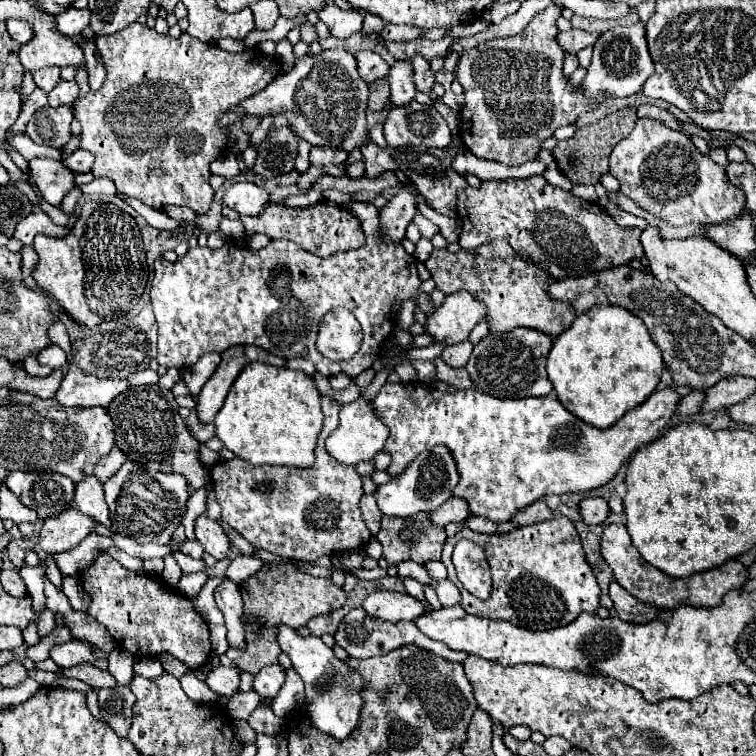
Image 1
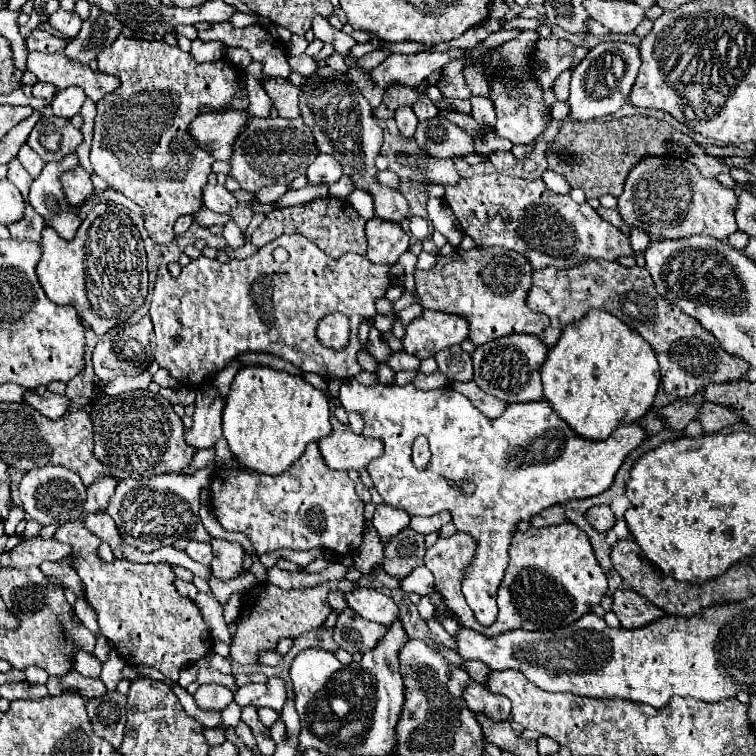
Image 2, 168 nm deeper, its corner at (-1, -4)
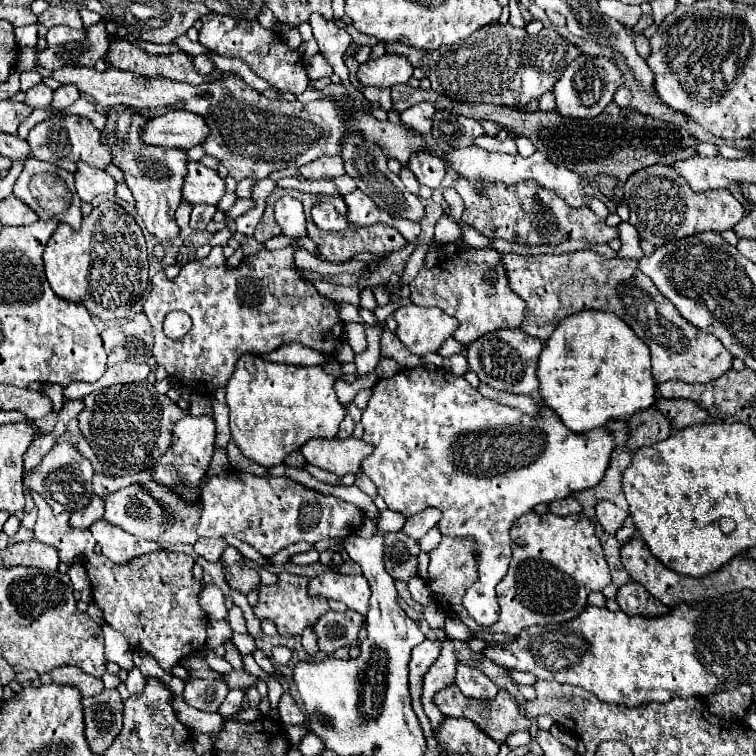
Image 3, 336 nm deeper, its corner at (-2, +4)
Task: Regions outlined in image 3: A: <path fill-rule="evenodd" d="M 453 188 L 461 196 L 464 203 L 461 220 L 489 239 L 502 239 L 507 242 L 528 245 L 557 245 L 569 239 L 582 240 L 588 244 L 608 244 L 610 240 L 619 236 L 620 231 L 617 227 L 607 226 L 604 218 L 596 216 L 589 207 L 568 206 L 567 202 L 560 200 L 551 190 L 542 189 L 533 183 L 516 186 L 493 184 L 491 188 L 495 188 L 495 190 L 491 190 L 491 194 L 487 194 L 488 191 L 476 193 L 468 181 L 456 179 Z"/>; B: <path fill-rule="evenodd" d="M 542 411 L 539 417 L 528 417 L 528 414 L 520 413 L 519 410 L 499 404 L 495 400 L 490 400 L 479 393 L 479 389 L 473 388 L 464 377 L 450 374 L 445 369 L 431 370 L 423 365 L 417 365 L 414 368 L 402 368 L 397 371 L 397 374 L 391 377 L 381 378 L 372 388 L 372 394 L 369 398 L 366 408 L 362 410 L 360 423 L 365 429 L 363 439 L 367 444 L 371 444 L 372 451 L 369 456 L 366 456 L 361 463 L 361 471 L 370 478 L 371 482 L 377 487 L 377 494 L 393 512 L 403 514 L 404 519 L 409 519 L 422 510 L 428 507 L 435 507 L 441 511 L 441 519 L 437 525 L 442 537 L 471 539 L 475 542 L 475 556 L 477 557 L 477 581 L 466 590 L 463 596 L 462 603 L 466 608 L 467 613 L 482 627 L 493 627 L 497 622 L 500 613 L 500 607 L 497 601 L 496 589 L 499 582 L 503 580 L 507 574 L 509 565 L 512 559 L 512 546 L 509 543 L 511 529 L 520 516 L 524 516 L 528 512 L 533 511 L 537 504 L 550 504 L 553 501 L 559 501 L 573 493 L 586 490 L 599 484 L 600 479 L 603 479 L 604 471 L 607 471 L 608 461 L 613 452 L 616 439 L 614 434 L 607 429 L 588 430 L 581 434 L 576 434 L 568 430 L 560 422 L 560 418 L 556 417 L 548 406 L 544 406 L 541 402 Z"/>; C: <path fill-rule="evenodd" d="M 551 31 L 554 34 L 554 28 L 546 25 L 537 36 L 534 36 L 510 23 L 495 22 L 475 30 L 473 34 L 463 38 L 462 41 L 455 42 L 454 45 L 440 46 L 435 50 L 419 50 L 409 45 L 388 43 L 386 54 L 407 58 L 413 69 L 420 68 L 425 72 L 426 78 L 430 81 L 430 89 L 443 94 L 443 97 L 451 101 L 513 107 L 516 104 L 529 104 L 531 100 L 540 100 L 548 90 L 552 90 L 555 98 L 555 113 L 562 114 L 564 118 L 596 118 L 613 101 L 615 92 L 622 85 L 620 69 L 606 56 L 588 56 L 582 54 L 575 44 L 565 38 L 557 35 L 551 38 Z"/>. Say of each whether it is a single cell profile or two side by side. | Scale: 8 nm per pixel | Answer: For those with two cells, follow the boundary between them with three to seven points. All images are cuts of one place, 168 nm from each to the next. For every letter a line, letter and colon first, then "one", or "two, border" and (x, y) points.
A: one
B: one
C: two, border (581, 54), (564, 69), (554, 82), (552, 89)

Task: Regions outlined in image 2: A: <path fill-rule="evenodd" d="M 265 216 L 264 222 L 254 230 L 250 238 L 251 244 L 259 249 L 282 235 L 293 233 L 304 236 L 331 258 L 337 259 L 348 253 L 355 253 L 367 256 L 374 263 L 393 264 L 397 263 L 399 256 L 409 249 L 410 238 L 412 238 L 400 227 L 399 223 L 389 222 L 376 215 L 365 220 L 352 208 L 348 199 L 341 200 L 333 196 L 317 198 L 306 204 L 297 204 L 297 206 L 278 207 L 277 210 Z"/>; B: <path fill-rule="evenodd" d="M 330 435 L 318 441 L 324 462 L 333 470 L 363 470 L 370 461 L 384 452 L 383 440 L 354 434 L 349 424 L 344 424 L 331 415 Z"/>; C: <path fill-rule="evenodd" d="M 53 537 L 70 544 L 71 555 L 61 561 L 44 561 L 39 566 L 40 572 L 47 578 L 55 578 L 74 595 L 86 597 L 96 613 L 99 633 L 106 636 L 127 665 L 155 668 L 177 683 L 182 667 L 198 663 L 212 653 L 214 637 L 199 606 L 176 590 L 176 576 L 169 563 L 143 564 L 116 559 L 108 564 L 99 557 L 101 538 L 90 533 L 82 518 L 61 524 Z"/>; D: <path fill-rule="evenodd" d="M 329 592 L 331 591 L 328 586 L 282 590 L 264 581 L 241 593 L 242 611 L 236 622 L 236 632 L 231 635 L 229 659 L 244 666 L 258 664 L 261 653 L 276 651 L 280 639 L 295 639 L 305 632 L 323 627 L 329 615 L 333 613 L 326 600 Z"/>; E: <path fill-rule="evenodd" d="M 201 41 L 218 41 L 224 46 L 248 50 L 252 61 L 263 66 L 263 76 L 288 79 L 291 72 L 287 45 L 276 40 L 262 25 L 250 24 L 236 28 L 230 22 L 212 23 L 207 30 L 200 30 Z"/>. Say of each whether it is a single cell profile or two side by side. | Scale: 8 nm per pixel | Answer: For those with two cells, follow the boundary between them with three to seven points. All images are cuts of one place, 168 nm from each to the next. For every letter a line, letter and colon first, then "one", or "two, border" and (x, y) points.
A: two, border (365, 220), (365, 237), (365, 254)
B: one
C: two, border (71, 555), (76, 558), (74, 567), (81, 580), (83, 594)
D: one
E: one

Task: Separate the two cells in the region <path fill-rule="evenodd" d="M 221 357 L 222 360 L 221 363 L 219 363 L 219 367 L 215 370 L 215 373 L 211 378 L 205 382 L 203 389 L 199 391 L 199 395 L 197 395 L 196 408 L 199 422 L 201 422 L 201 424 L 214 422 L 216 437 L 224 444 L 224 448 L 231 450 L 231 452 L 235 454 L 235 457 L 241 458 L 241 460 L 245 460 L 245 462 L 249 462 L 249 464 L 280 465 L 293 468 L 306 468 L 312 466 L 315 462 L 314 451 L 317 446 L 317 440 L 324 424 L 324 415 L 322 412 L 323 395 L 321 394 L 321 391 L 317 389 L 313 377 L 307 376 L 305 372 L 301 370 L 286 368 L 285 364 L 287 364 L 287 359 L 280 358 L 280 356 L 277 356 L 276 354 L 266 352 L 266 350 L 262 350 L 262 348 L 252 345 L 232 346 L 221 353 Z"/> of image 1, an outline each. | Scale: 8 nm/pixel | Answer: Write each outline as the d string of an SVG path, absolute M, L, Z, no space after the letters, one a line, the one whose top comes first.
M252 345L232 346L221 353L221 357L219 367L197 395L197 418L201 424L214 422L233 382L249 362L260 361L278 368L287 364L287 359Z
M253 361L245 365L233 382L221 410L214 419L216 437L231 450L235 457L254 465L280 465L306 468L315 462L315 448L324 424L321 391L315 380L301 370L278 368L264 362Z

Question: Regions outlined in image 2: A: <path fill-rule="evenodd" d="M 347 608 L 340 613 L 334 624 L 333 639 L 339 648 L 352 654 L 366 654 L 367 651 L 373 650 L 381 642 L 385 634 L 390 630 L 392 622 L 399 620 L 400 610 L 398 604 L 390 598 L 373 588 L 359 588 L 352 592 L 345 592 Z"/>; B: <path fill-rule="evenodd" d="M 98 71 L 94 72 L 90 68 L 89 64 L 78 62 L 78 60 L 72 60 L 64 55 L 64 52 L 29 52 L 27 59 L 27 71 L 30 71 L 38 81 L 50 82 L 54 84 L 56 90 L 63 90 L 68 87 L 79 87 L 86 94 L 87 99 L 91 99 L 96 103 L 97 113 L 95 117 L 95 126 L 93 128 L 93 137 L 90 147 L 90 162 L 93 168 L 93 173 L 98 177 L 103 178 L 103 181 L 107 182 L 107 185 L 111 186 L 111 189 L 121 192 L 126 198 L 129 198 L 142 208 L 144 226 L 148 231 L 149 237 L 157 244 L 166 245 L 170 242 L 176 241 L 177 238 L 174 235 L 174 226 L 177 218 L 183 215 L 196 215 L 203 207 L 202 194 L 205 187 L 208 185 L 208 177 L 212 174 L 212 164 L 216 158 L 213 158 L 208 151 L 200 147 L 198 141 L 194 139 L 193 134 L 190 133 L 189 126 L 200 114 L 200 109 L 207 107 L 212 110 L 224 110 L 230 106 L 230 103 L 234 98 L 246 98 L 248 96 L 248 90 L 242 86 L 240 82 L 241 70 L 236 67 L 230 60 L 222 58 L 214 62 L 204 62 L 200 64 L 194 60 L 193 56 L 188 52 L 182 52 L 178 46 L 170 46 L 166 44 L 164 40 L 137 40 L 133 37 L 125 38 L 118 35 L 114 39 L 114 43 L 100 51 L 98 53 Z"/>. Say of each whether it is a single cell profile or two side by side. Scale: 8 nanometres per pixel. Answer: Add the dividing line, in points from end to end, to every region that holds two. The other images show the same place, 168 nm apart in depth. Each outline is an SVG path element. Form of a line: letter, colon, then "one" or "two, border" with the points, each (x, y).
A: two, border (348, 607), (351, 607), (368, 620), (389, 625)
B: two, border (98, 71), (114, 75), (118, 79), (119, 84), (96, 103)

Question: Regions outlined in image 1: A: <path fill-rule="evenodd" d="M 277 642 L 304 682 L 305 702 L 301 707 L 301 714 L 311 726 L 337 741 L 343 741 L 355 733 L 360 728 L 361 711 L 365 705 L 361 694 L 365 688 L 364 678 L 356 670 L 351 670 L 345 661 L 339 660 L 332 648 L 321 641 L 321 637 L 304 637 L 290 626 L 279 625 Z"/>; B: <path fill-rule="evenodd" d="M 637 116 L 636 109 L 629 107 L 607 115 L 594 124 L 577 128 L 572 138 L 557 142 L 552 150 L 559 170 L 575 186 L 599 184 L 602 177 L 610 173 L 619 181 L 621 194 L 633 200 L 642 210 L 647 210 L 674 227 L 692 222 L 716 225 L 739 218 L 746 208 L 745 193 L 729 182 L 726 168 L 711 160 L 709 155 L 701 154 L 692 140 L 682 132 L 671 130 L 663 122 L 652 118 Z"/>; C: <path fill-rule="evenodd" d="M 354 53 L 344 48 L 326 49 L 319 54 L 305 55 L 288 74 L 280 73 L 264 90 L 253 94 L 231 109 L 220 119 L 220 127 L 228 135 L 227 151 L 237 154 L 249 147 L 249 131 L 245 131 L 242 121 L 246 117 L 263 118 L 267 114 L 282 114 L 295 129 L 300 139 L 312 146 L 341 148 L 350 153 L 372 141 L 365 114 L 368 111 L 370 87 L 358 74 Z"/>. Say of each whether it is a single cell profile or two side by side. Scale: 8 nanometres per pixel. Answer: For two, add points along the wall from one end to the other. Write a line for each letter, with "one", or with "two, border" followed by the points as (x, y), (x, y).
A: one
B: two, border (638, 118), (630, 132), (612, 148), (609, 154), (609, 172)
C: one

